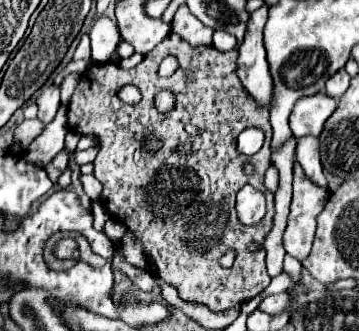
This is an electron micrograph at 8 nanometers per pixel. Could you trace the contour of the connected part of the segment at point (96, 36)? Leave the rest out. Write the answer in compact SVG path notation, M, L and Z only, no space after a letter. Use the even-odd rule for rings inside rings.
M101 17L93 25L89 37L91 37L91 57L95 61L109 61L109 57L115 51L121 35L119 35L117 25L111 19Z

